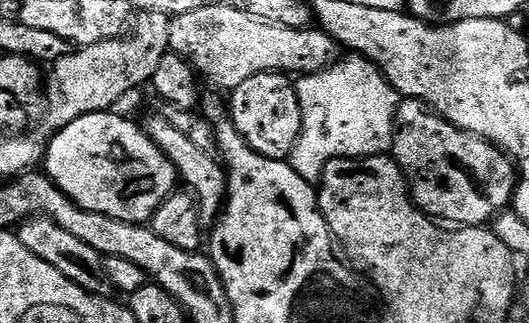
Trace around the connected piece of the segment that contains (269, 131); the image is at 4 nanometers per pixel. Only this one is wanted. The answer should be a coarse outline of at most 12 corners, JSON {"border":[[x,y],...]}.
{"border":[[271,71],[230,93],[232,124],[287,160],[302,129],[296,84]]}

